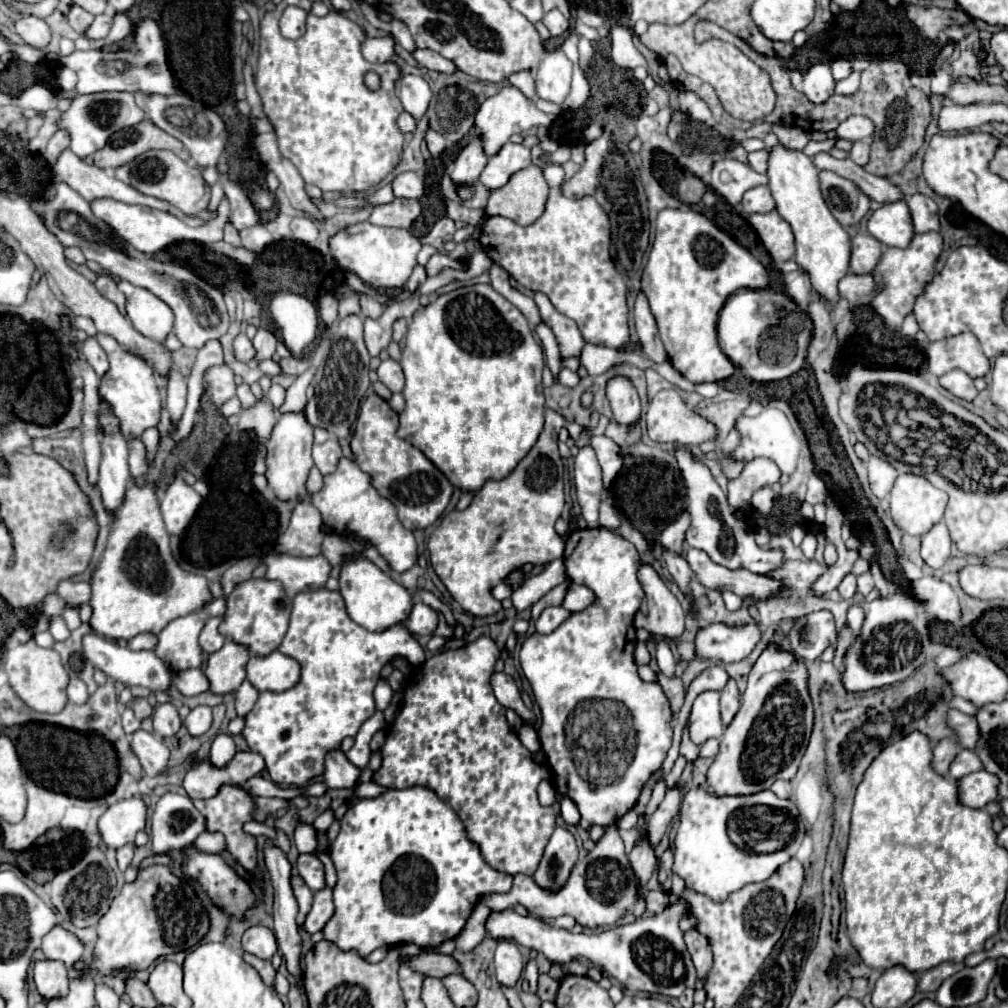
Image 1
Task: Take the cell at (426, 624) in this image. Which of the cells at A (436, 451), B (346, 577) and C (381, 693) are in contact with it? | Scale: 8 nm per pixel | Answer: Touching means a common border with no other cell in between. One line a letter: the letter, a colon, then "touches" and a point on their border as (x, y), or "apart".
A: apart
B: touches (410, 613)
C: apart

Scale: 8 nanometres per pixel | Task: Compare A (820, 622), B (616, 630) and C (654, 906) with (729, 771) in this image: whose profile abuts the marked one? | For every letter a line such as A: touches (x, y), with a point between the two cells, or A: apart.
A: touches (795, 656)
B: apart
C: apart

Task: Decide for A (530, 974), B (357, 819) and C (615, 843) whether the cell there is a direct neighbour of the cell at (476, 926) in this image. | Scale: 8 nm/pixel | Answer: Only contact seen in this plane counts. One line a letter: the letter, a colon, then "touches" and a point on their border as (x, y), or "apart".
A: apart
B: touches (467, 920)
C: touches (486, 905)

